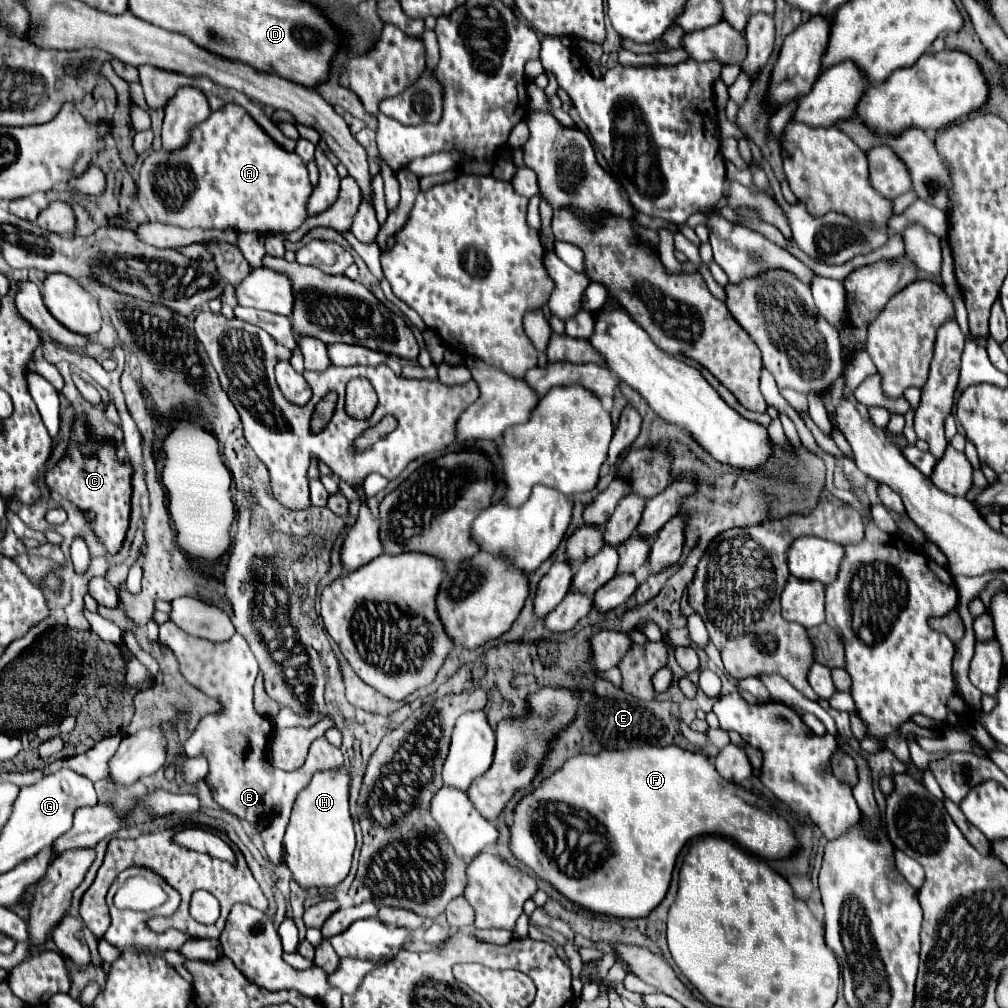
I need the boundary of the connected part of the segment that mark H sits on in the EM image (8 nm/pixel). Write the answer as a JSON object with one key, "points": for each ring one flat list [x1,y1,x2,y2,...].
{"points":[[331,768,315,772,309,784,293,802,289,826,283,838,283,858,293,878,303,888,317,888,321,884,339,884,351,868,355,850,355,830,349,812,349,784,347,768]]}

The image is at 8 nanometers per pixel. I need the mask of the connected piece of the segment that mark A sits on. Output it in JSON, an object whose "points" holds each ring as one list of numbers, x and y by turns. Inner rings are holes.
{"points":[[227,104,213,112,205,122,197,124,189,132,189,142,179,150,157,150,151,152,139,170,135,198,143,204,149,220,177,228,203,228,203,230,225,230,235,228,237,232,277,234,293,232,307,218,307,204,301,204,301,190,309,192,311,182,307,166,295,156,277,146,243,108]]}

